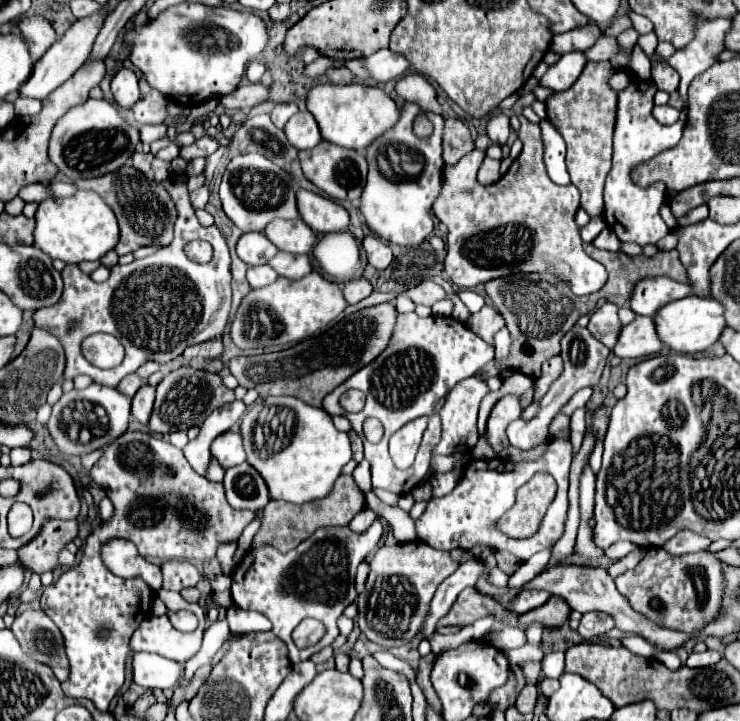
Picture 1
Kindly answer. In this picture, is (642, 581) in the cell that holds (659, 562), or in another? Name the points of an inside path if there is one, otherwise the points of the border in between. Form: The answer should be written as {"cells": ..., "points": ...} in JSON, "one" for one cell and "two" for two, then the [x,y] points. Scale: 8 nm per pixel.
{"cells":"one","points":[[642,580]]}

